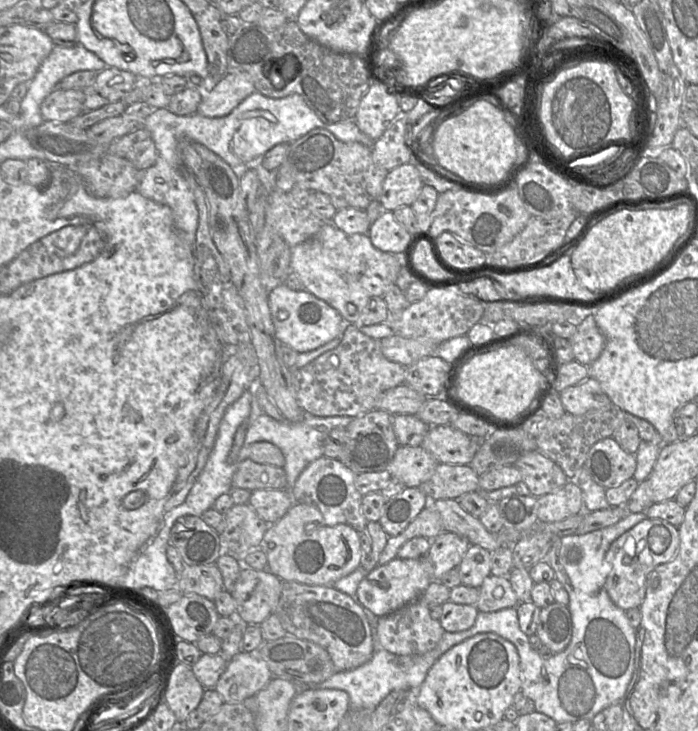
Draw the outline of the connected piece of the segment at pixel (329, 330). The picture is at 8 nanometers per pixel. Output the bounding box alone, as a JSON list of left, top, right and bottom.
[268,282,343,353]

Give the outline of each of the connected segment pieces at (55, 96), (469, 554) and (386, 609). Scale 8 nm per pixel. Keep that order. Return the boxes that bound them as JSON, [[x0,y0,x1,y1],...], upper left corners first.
[[41,89,85,122],[458,545,491,588],[356,557,433,617]]

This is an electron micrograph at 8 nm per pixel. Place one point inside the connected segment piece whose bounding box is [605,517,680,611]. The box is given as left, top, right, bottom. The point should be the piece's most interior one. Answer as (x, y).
(626, 583)

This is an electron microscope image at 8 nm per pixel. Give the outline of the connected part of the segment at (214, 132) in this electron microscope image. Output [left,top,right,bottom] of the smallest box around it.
[137,91,375,250]

